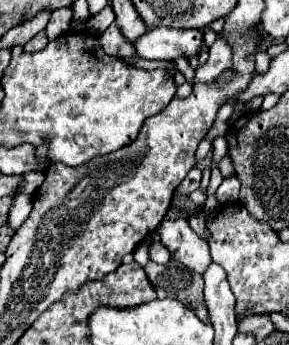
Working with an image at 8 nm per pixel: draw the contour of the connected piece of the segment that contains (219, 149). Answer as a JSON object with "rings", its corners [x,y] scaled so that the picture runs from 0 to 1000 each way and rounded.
{"rings":[[[754,394],[740,412],[740,435],[734,435],[734,475],[761,475],[761,464],[789,446],[789,423],[782,423],[782,400],[775,394]]]}

